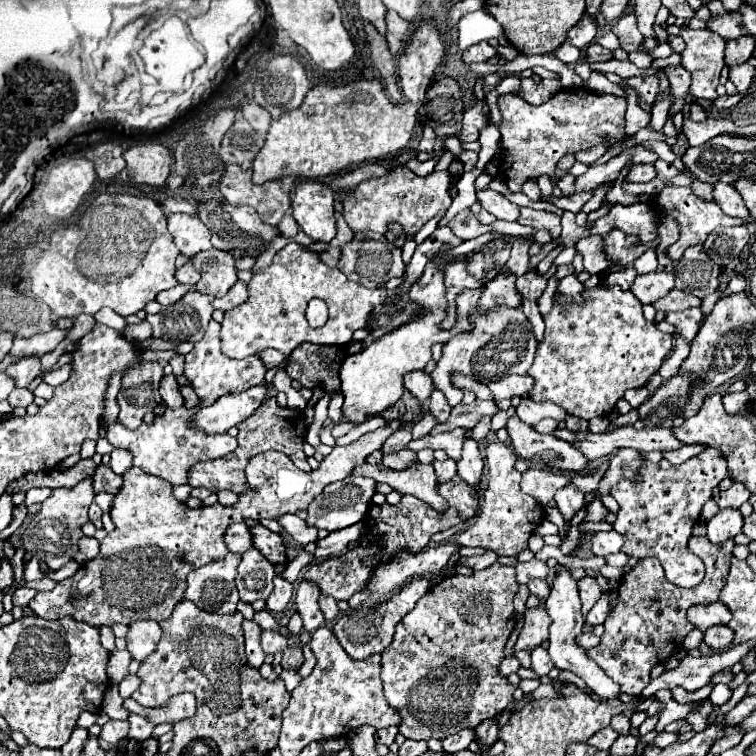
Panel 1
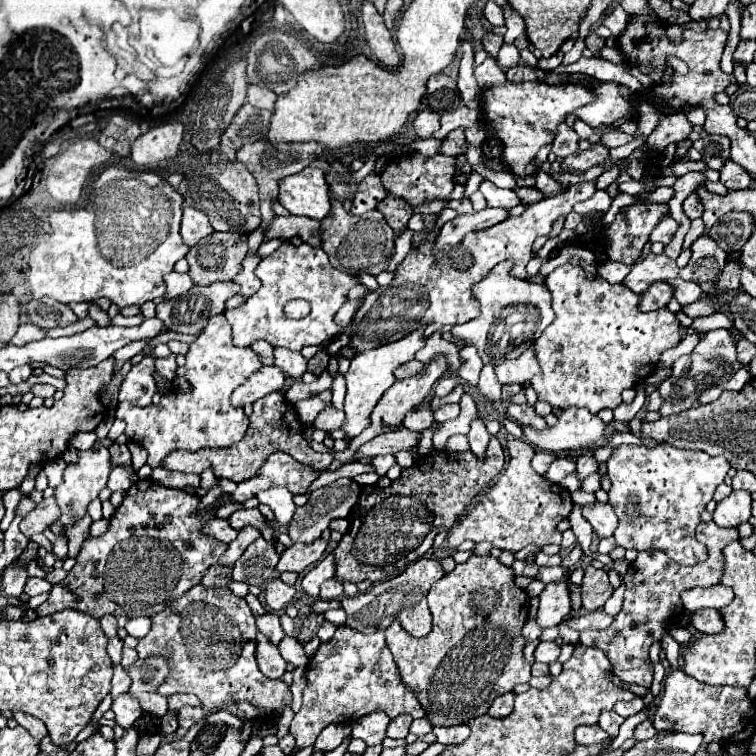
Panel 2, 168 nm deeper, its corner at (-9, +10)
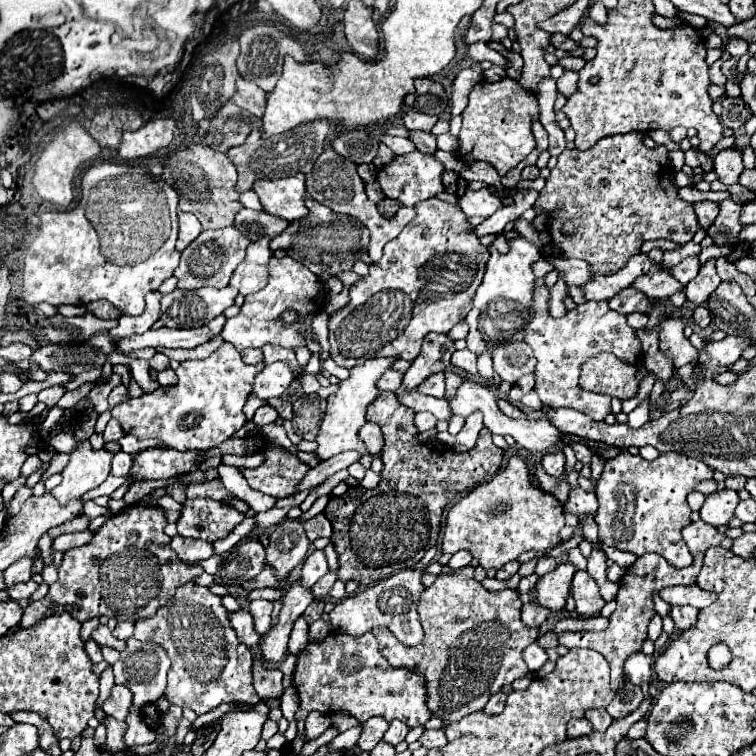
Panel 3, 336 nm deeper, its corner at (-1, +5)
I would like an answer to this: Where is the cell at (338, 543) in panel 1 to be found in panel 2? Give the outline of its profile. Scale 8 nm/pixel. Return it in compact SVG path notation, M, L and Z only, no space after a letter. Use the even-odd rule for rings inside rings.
M316 539L314 543L306 545L306 543L294 543L292 547L288 547L280 561L278 561L278 571L296 571L302 573L304 569L308 569L312 563L316 563L328 549L328 541L324 539Z

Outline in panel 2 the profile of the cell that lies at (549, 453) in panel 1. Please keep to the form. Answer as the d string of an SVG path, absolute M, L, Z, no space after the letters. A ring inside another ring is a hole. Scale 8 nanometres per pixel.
M508 405L508 417L520 425L530 425L534 429L546 429L546 421L534 413L530 405Z

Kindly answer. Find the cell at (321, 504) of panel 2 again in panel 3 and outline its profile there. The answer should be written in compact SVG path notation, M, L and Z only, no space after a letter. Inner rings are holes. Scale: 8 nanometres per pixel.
M288 518L270 534L270 544L266 546L266 566L274 570L274 576L278 580L286 580L292 570L304 560L308 546L310 540L304 534L302 522Z

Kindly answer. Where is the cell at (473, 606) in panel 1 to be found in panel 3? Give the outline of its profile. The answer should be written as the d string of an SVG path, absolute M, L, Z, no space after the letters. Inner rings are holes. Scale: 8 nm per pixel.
M466 566L456 570L454 574L440 574L436 582L420 594L418 602L418 616L424 628L424 640L418 646L404 646L398 642L386 626L374 628L374 636L380 642L382 656L392 666L404 666L412 672L418 672L426 678L428 690L428 706L434 716L440 716L446 724L458 722L466 714L484 710L486 702L492 694L496 694L504 684L512 684L516 678L526 676L528 668L522 660L524 648L538 640L538 626L530 628L524 626L520 618L522 600L518 590L502 590L502 592L488 592L482 588L478 580L474 580L474 568Z

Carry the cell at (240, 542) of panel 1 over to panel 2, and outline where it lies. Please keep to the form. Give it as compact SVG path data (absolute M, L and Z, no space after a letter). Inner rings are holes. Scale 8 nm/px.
M214 517L214 521L210 521L202 531L208 533L208 535L214 535L216 539L220 539L224 543L232 543L238 537L238 531L232 529L230 521L228 519L218 519L218 517Z

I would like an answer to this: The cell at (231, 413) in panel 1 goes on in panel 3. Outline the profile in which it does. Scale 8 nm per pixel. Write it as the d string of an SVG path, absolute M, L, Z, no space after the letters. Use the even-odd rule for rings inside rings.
M274 362L268 364L256 378L254 390L252 394L268 400L268 398L278 398L286 392L286 388L290 386L290 382L296 378L296 372L292 372L292 368L286 362Z

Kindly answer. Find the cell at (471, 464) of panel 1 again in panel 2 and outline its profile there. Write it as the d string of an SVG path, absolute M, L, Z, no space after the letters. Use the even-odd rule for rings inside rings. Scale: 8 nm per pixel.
M472 421L470 425L470 433L468 433L468 441L470 441L470 451L482 459L486 457L486 447L488 447L488 441L490 441L490 433L486 431L484 423L482 421Z

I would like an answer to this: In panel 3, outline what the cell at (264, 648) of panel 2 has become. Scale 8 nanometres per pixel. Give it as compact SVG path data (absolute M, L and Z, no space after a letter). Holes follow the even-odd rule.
M260 658L254 660L254 688L262 700L276 700L282 696L282 672L266 668Z

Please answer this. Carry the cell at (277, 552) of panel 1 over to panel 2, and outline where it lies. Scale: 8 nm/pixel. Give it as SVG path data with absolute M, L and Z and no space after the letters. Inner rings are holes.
M238 509L238 511L232 513L230 523L232 523L234 529L242 529L246 525L254 525L262 533L262 537L266 537L266 541L274 543L272 525L268 523L268 519L258 509Z

